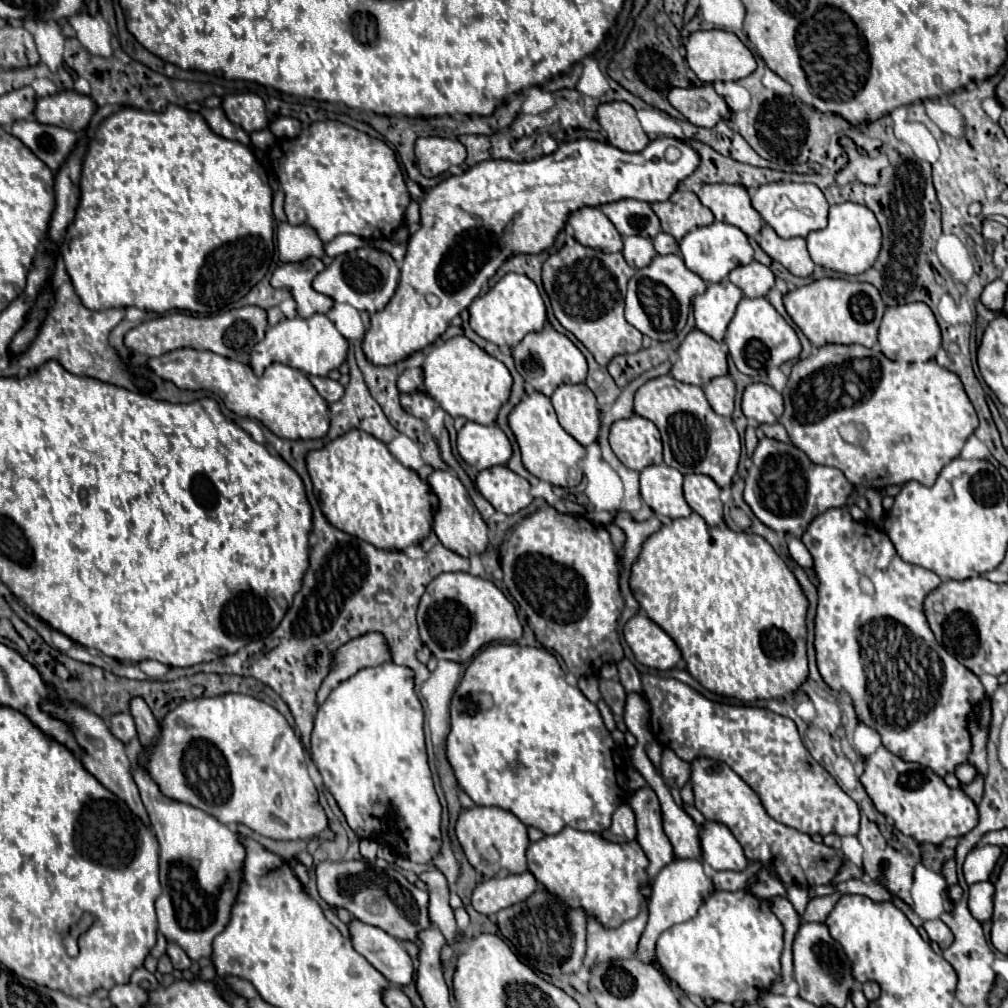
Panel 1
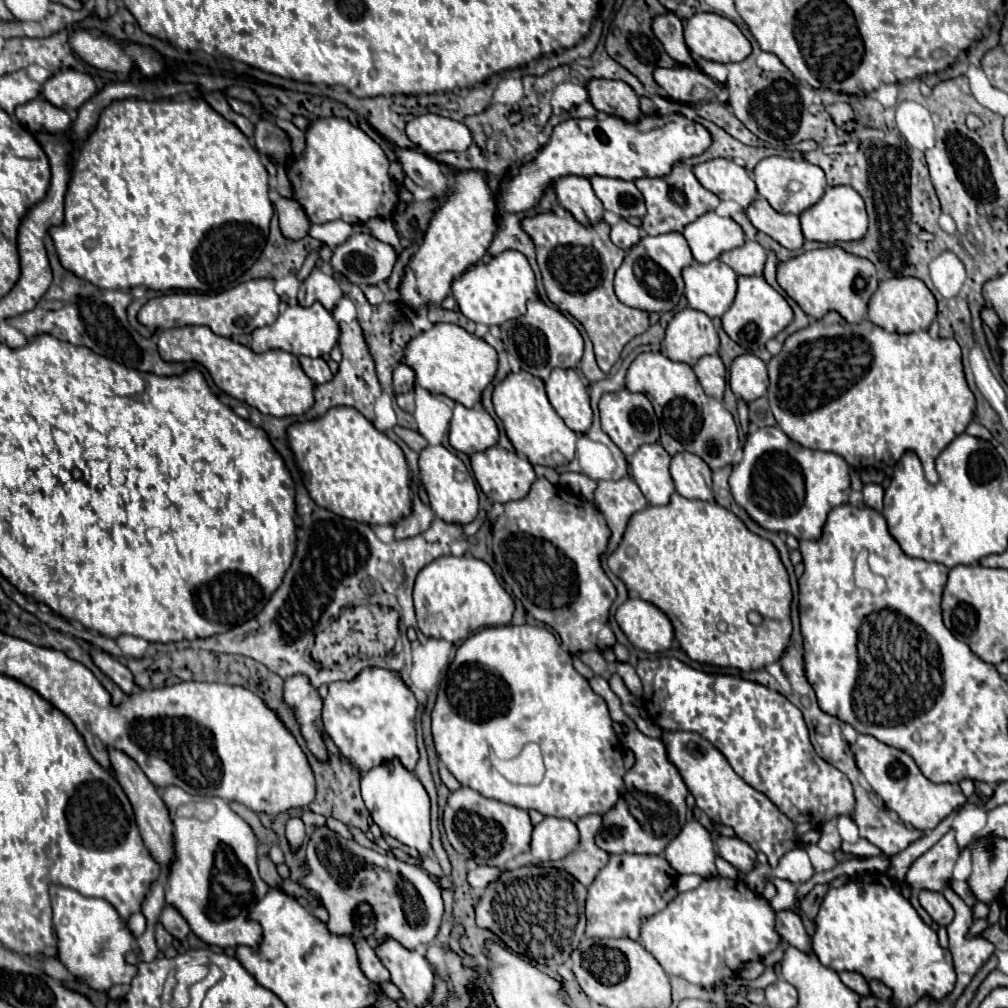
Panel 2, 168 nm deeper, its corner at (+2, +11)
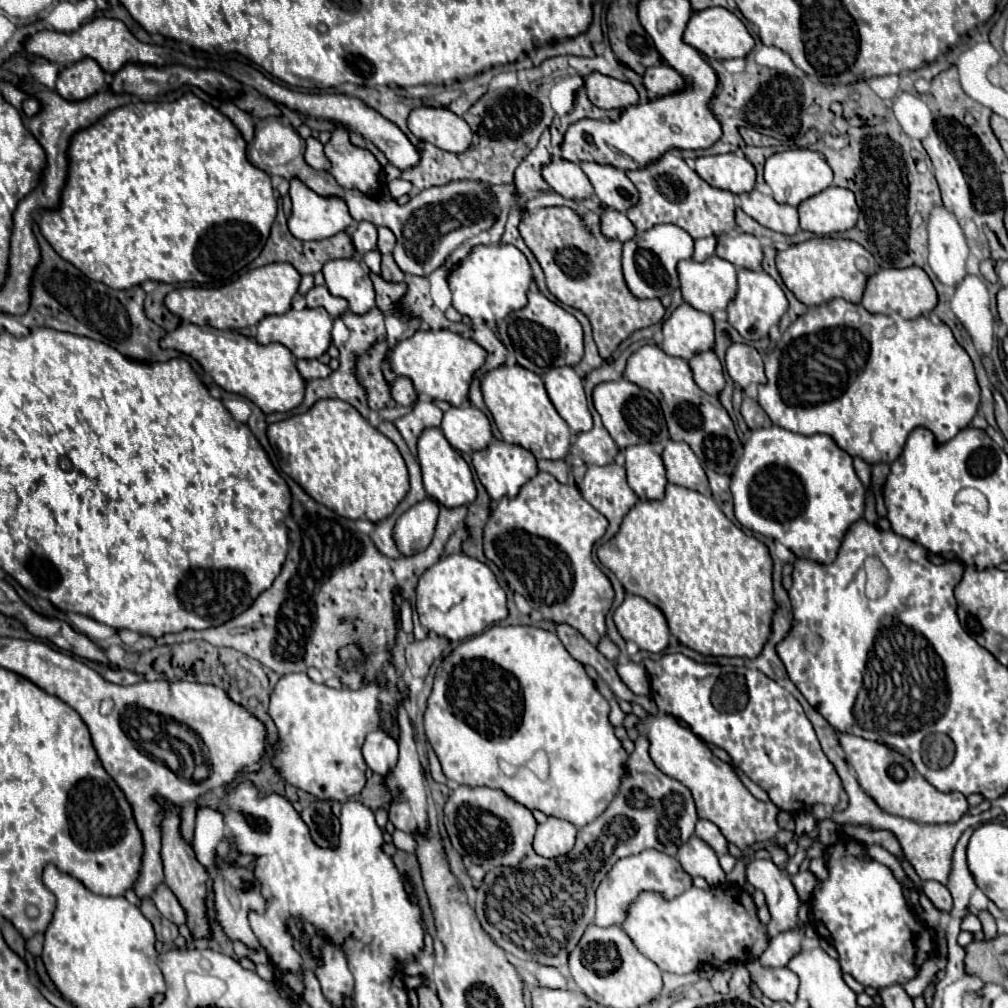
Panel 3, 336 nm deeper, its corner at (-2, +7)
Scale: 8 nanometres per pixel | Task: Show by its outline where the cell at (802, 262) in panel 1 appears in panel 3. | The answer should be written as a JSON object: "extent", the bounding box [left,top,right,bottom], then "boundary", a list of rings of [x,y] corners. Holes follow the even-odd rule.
{"extent":[736,189,800,235],"boundary":[[[758,189],[736,195],[736,205],[752,219],[756,219],[760,225],[772,231],[794,235],[800,229],[796,207],[788,203],[778,203],[770,195],[760,193]]]}

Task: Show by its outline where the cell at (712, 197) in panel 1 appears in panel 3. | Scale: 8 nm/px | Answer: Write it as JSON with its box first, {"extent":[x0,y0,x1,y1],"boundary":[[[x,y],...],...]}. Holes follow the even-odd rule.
{"extent":[694,153,756,193],"boundary":[[[724,153],[724,155],[708,155],[708,157],[698,157],[694,171],[712,187],[726,189],[730,193],[744,193],[752,191],[756,183],[756,169],[746,157],[738,157],[736,153]]]}

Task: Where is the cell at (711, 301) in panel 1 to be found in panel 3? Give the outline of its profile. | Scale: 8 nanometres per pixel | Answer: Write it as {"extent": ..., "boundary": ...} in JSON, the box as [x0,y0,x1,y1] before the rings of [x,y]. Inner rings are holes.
{"extent":[678,255,736,313],"boundary":[[[710,255],[704,261],[694,261],[694,259],[680,261],[678,277],[680,277],[680,289],[682,289],[684,301],[704,313],[714,313],[716,309],[726,309],[728,303],[732,301],[732,297],[736,295],[736,267],[730,261],[720,259],[718,255]]]}

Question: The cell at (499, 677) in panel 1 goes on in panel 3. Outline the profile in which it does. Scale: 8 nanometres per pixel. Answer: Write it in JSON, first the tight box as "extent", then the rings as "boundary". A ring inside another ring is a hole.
{"extent":[424,625,628,827],"boundary":[[[494,625],[494,627],[486,629],[484,633],[460,643],[436,669],[434,687],[432,687],[432,693],[428,697],[426,711],[424,711],[424,731],[426,731],[426,739],[430,741],[434,753],[440,759],[442,773],[448,779],[456,781],[458,785],[472,785],[472,787],[486,785],[492,789],[502,789],[502,791],[506,791],[508,797],[516,799],[518,803],[522,803],[530,811],[540,809],[546,815],[570,821],[574,827],[584,827],[586,823],[600,817],[606,811],[606,807],[612,803],[612,799],[618,795],[622,763],[628,757],[626,751],[622,749],[620,741],[614,735],[614,727],[608,721],[608,713],[610,713],[608,701],[600,695],[594,681],[586,675],[584,667],[566,651],[566,647],[560,643],[556,633],[550,633],[550,631],[544,631],[538,627],[520,627],[520,625],[500,627],[500,625]]]}

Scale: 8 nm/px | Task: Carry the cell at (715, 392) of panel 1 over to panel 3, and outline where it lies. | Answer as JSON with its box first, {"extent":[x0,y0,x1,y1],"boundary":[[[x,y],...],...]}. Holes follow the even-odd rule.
{"extent":[688,351,724,395],"boundary":[[[704,351],[688,361],[696,385],[708,395],[718,395],[724,389],[724,369],[714,351]]]}

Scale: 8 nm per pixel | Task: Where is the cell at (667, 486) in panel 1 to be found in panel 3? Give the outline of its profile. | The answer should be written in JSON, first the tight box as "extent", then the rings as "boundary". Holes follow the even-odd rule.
{"extent":[624,443,666,499],"boundary":[[[640,443],[624,449],[624,467],[630,489],[638,499],[662,499],[666,487],[664,463],[660,459],[660,443]]]}

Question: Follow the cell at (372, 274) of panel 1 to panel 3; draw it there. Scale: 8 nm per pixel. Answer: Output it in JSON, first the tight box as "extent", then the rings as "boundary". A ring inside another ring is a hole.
{"extent":[352,223,376,255],"boundary":[[[358,223],[358,229],[352,235],[352,243],[358,255],[364,255],[366,251],[376,249],[376,227],[370,223]]]}

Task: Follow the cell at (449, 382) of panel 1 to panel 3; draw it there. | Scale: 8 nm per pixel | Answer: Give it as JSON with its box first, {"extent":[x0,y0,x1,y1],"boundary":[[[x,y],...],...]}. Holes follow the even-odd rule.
{"extent":[388,331,486,407],"boundary":[[[416,331],[412,337],[398,341],[388,355],[390,369],[398,377],[408,377],[418,393],[428,395],[430,399],[448,401],[454,407],[460,407],[468,401],[468,387],[472,381],[472,373],[482,367],[486,351],[474,343],[452,331]]]}

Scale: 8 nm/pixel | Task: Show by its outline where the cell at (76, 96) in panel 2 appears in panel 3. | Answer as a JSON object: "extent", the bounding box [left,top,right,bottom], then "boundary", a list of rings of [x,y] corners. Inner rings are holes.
{"extent":[56,57,104,99],"boundary":[[[90,57],[70,67],[64,67],[56,83],[56,91],[60,91],[64,99],[86,99],[88,95],[100,91],[102,87],[104,87],[104,71]]]}

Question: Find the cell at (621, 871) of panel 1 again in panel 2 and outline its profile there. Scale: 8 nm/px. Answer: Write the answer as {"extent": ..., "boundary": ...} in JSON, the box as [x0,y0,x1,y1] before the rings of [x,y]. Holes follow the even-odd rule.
{"extent":[532,817,580,861],"boundary":[[[544,817],[532,833],[532,857],[540,861],[558,861],[568,857],[580,845],[580,833],[568,819]]]}

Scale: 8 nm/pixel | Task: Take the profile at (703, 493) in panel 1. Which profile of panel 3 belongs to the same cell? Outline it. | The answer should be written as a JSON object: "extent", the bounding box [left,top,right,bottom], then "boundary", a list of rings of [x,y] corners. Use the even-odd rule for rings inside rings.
{"extent":[662,441,710,495],"boundary":[[[668,441],[662,451],[662,461],[666,467],[666,479],[670,483],[700,491],[704,495],[710,493],[706,473],[702,469],[698,457],[686,443]]]}

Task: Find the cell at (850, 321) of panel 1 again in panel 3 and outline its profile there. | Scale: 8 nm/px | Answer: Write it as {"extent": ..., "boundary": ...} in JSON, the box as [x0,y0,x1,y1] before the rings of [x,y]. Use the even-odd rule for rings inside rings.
{"extent":[776,237,878,307],"boundary":[[[812,237],[804,243],[796,243],[784,251],[778,251],[776,267],[784,285],[806,307],[828,303],[828,299],[836,297],[848,299],[850,303],[860,303],[868,275],[874,275],[878,271],[878,263],[860,243],[832,237]]]}

